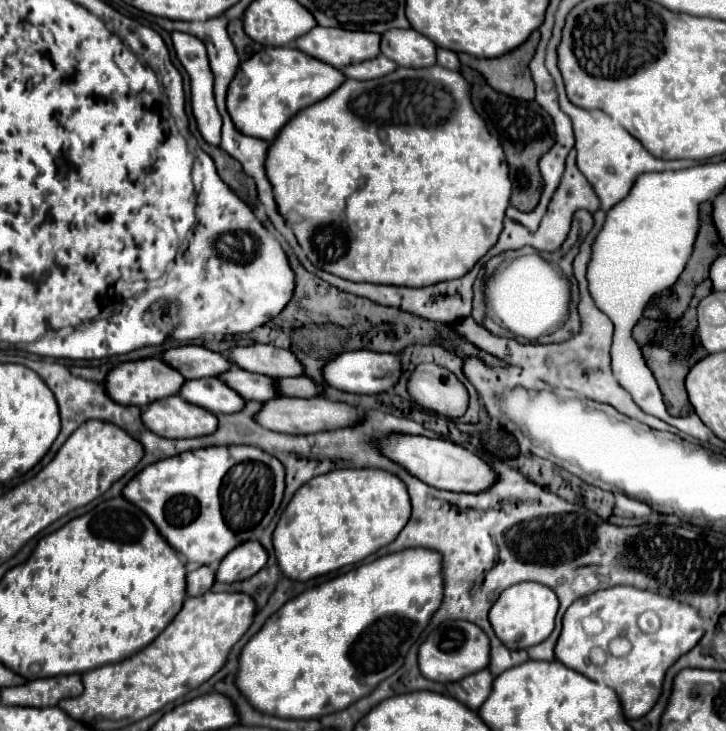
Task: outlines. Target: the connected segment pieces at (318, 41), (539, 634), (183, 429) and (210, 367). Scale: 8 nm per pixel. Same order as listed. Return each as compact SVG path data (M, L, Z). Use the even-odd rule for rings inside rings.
M316 26L296 40L296 48L334 68L344 68L376 56L380 52L380 36Z
M520 582L506 588L500 594L500 598L490 608L488 620L494 628L494 634L506 648L522 650L536 646L550 636L550 632L554 630L556 612L558 612L558 598L550 588L534 582Z
M168 396L152 402L142 412L142 422L150 432L162 438L196 438L216 430L216 416L200 406L180 400L180 396Z
M184 344L174 346L162 352L160 356L168 366L176 368L184 378L204 378L204 376L218 376L218 372L226 372L230 362L224 354L210 352L198 344Z

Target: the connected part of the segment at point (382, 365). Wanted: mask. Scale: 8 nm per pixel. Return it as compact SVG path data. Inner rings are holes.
M354 350L354 352L344 352L338 358L334 358L332 362L328 362L322 370L322 378L328 386L342 390L342 392L378 394L396 384L396 380L400 378L400 366L396 364L396 354L382 354L382 352L368 352L368 350L356 352Z

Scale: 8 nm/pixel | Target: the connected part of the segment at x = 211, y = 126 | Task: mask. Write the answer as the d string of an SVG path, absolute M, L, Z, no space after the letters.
M172 32L172 44L176 50L176 58L180 60L180 64L184 66L184 70L190 76L190 98L192 98L192 114L196 118L196 126L198 132L202 134L202 138L212 144L218 146L220 144L220 128L222 128L222 120L220 114L216 110L214 104L214 92L212 92L212 72L208 68L208 56L206 56L206 48L200 40L196 40L196 36L192 34L184 34L184 32Z

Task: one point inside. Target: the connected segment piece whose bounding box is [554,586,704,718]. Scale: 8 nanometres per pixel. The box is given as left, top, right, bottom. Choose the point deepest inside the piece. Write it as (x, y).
(626, 611)

